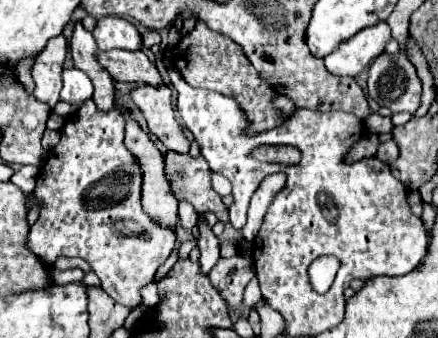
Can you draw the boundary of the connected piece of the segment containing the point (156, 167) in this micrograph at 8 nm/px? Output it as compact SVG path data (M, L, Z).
M115 102L115 106L125 116L125 146L129 148L129 152L133 152L133 156L137 156L137 164L141 164L141 178L143 178L141 206L145 208L147 216L151 216L151 220L157 220L157 224L165 224L165 228L177 230L177 220L179 220L177 218L177 200L173 198L169 182L167 182L165 172L163 172L163 154L157 150L153 140L143 132L143 128L135 120L135 116L119 102Z

